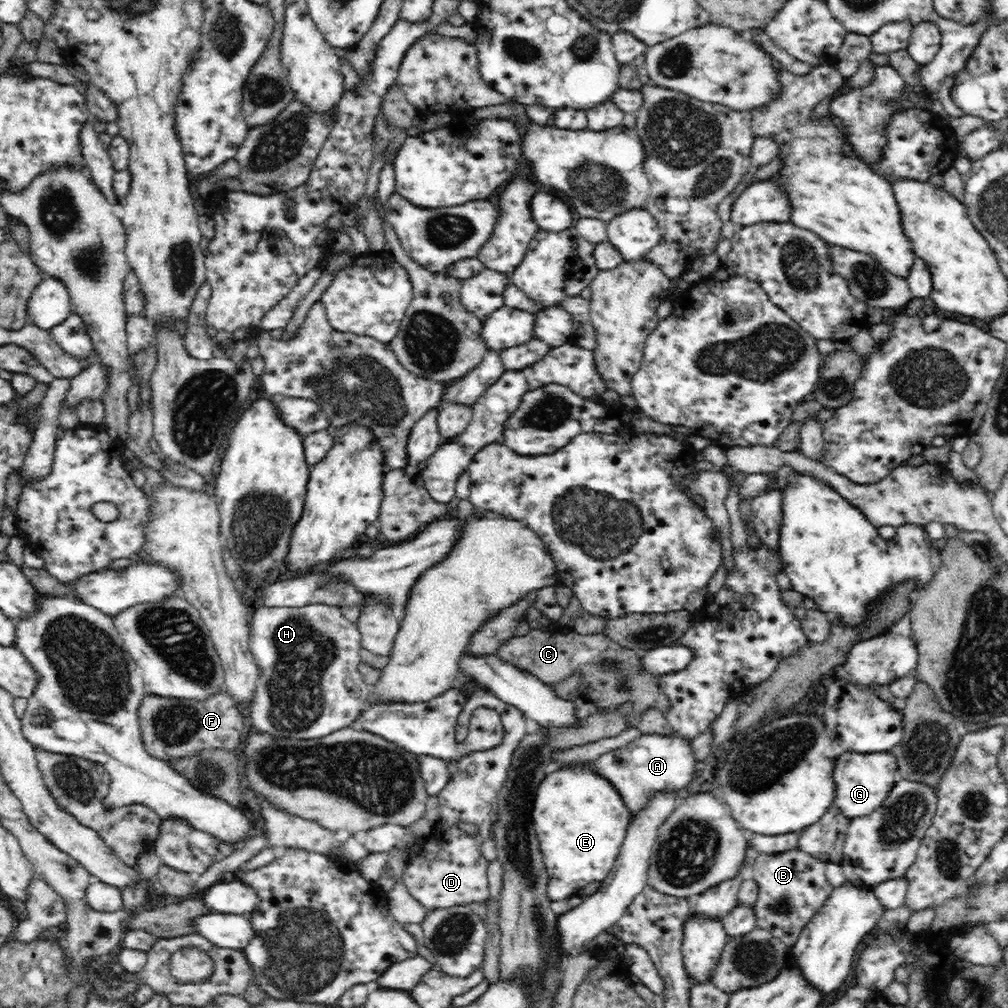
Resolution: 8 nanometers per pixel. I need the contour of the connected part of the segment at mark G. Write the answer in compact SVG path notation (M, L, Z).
M841 751L832 760L832 779L835 784L833 806L850 821L869 816L884 803L896 784L897 775L896 759L889 751L869 755Z

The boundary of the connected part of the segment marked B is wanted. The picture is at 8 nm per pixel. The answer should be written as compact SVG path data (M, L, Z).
M795 849L782 852L782 854L759 854L751 866L758 893L756 902L752 906L756 915L756 927L770 932L772 936L780 939L784 944L793 947L800 933L815 919L815 914L824 906L826 899L835 889L827 879L827 863Z

